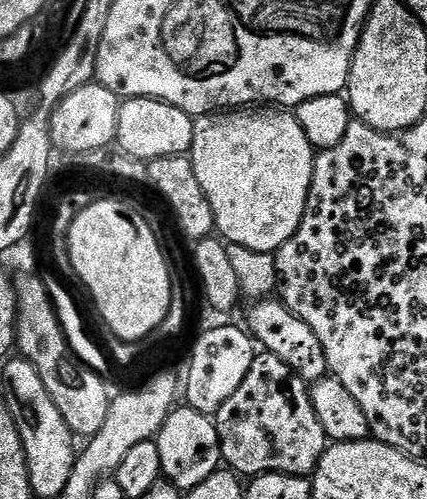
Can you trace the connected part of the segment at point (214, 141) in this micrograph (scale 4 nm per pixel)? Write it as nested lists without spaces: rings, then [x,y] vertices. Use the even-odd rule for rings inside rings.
[[[240,107],[194,118],[191,166],[213,207],[215,227],[224,242],[275,253],[294,235],[303,218],[317,156],[294,112],[279,107]]]

